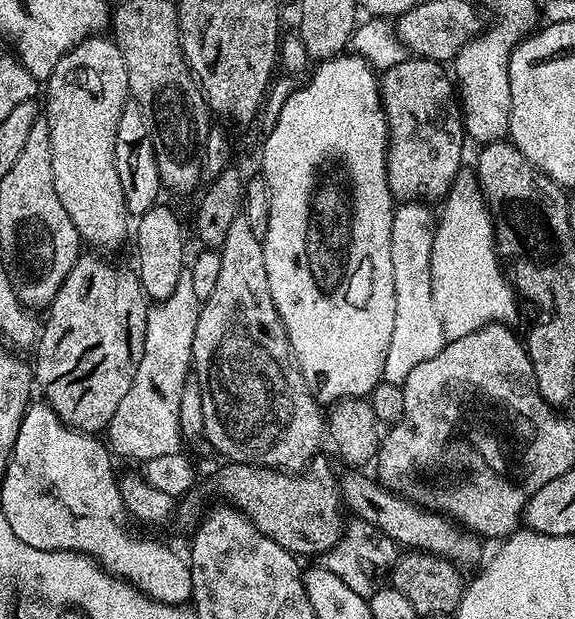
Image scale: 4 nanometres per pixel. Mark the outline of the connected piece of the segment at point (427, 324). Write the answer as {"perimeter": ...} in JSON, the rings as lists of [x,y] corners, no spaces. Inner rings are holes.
{"perimeter":[[[404,201],[392,212],[390,262],[394,265],[394,333],[386,353],[383,382],[403,385],[410,369],[430,361],[446,342],[442,321],[434,305],[432,250],[436,232],[431,206],[420,201]]]}

